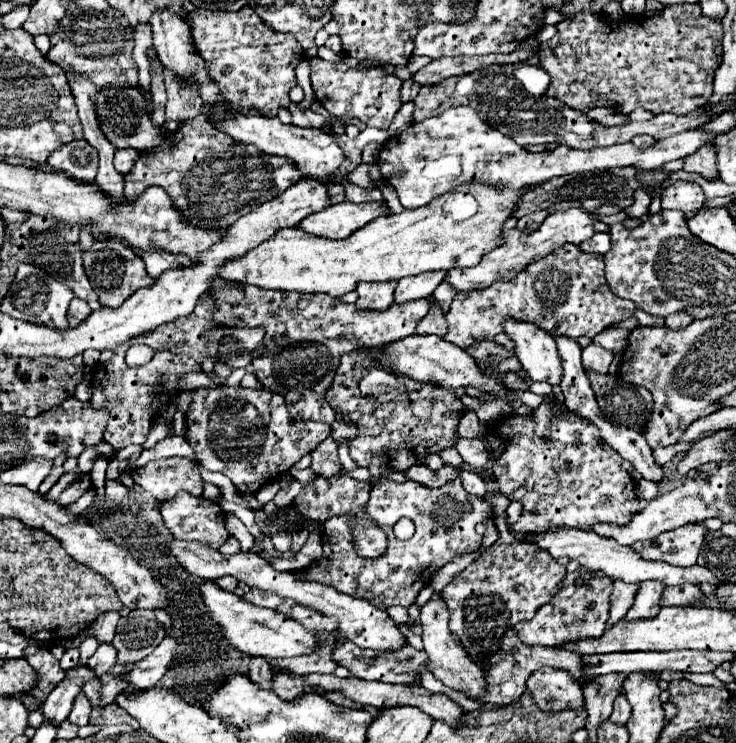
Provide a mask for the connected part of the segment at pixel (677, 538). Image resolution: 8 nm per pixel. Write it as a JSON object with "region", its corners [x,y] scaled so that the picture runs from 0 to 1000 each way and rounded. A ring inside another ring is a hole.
{"region":[[[942,704],[931,709],[920,709],[914,715],[904,715],[882,728],[860,731],[860,739],[871,744],[874,752],[904,755],[909,760],[939,763],[947,758],[950,739],[958,728],[963,712],[955,704]]]}

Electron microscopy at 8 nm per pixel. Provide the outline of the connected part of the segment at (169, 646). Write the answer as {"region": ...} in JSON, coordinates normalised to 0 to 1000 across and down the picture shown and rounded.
{"region":[[[224,857],[219,868],[208,876],[208,882],[200,882],[197,887],[192,887],[192,892],[175,898],[175,908],[170,908],[170,914],[175,914],[175,919],[189,927],[208,925],[208,919],[213,919],[224,908],[238,882],[240,882],[238,860]]]}

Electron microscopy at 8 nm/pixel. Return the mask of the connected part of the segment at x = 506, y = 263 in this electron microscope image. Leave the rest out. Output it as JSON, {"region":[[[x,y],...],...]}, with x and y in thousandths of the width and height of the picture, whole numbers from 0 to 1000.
{"region":[[[781,279],[781,281],[743,289],[743,295],[735,300],[735,306],[727,314],[711,314],[705,308],[692,308],[683,314],[683,330],[659,341],[656,349],[645,359],[607,365],[605,381],[610,381],[621,392],[643,392],[643,389],[659,389],[674,378],[694,378],[708,362],[713,362],[713,357],[751,341],[762,330],[768,330],[768,327],[787,330],[787,327],[803,322],[808,316],[808,300],[811,300],[808,287]]]}

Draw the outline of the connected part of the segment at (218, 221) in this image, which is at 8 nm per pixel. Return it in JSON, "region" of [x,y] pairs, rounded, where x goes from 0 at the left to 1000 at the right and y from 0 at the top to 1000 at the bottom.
{"region":[[[273,152],[265,160],[246,166],[243,174],[230,179],[213,198],[189,206],[186,219],[181,222],[181,230],[170,236],[170,265],[175,262],[173,268],[183,268],[202,249],[219,249],[235,268],[238,279],[251,284],[249,287],[251,295],[257,295],[260,300],[265,300],[276,308],[289,308],[289,306],[298,308],[298,306],[317,303],[327,289],[344,284],[357,271],[374,268],[376,262],[382,262],[390,252],[395,252],[406,241],[409,241],[409,233],[398,225],[398,219],[393,214],[360,209],[360,206],[349,203],[344,195],[322,192],[319,187],[311,187],[311,182],[292,174],[284,166],[281,155]]]}

